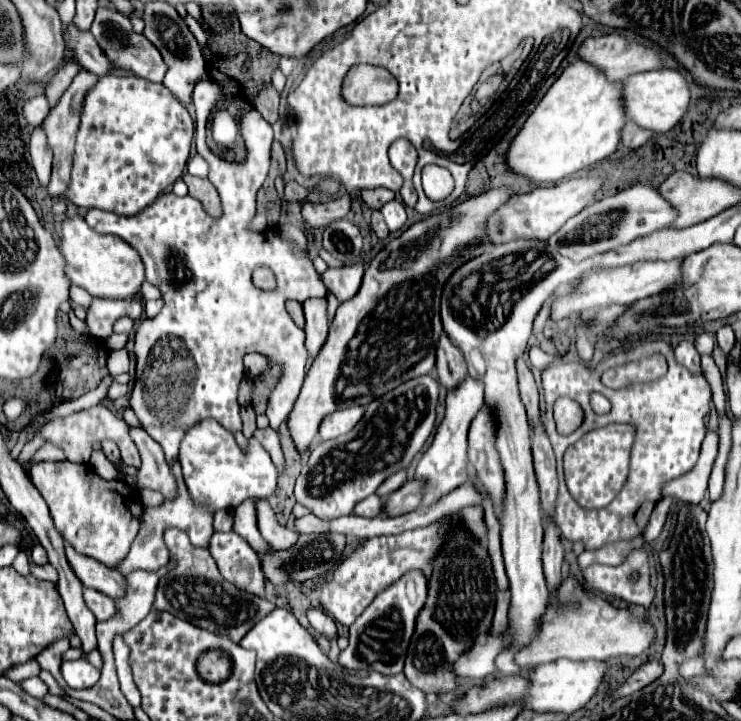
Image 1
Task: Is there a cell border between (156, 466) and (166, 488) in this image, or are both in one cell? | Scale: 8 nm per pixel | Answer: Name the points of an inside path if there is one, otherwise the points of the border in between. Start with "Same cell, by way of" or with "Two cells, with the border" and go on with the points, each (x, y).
Same cell, by way of (157, 479)

